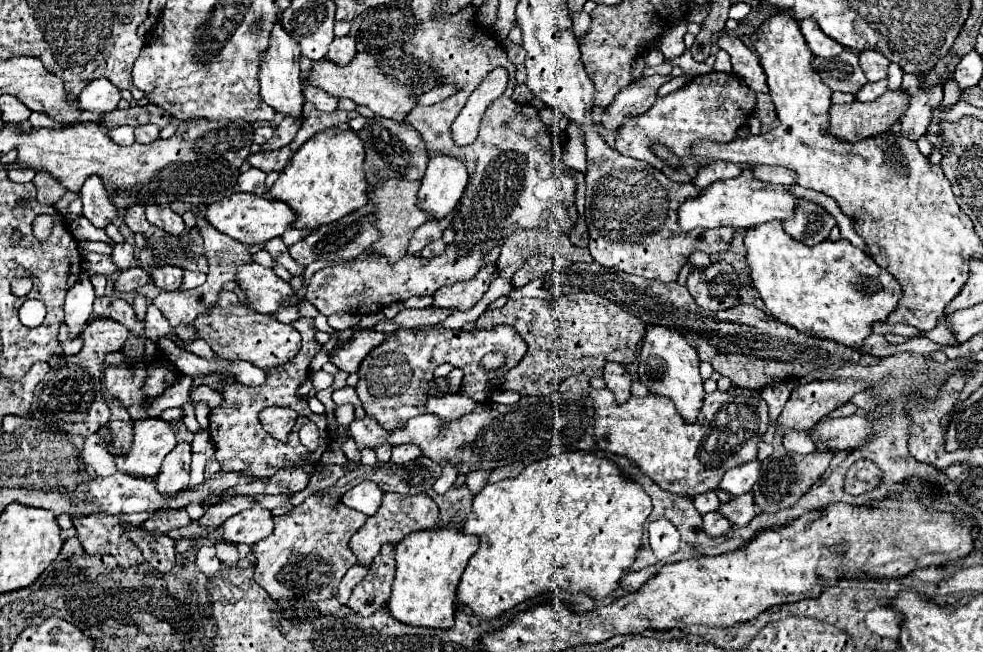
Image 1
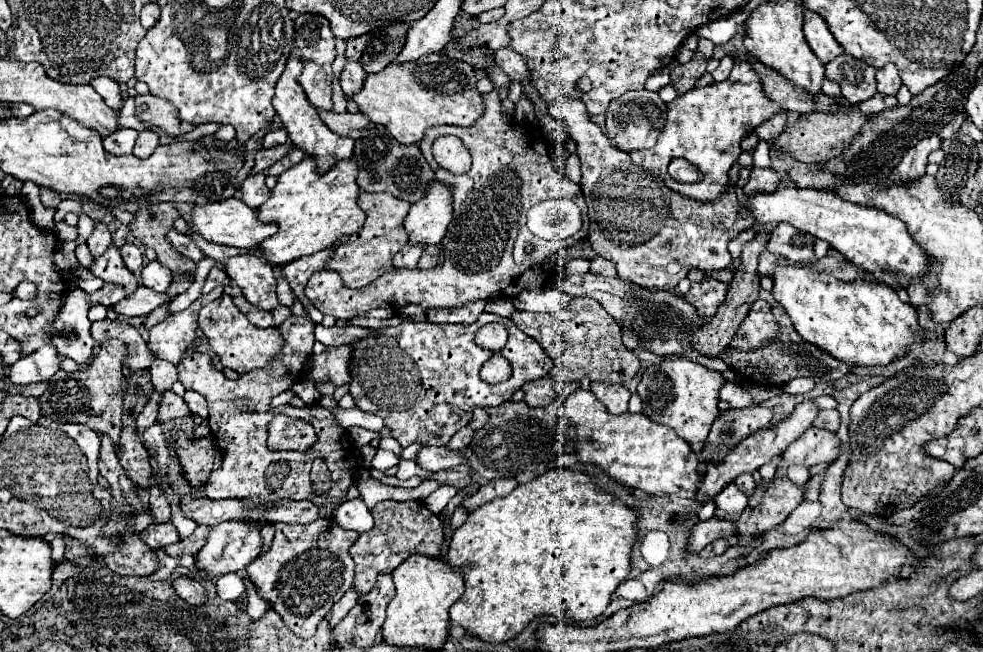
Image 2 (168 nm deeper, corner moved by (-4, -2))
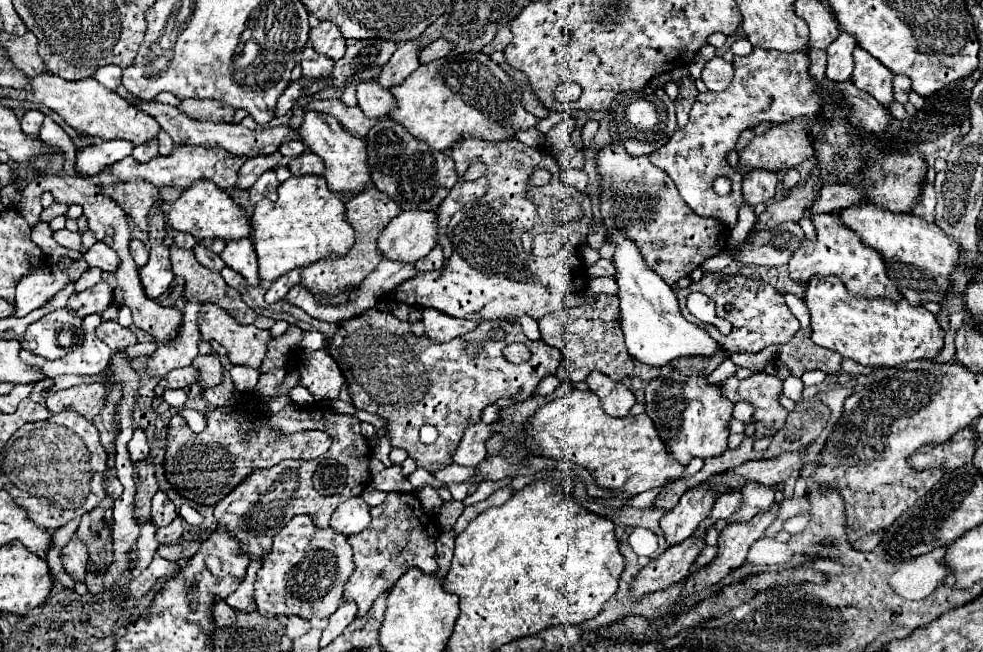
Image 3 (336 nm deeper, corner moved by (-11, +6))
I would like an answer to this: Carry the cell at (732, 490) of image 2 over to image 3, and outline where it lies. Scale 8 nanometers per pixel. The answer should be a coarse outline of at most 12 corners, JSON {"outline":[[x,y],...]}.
{"outline":[[740,491],[720,495],[710,515],[696,527],[694,539],[704,539],[718,519],[740,507]]}

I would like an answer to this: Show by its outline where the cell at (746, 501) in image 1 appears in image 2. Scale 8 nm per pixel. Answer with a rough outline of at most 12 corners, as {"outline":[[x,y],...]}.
{"outline":[[699,521],[689,537],[691,551],[701,551],[719,537],[737,539],[733,521]]}

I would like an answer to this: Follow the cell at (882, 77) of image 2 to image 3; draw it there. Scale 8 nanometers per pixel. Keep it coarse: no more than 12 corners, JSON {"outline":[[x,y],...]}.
{"outline":[[894,77],[894,97],[898,103],[908,103],[912,91],[910,79]]}

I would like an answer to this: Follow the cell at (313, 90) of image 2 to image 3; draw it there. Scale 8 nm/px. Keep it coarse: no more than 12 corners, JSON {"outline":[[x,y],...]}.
{"outline":[[312,47],[302,51],[302,75],[326,79],[332,59],[318,55]]}

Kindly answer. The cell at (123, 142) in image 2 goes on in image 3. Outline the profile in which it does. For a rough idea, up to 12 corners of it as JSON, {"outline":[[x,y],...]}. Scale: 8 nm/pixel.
{"outline":[[120,139],[76,149],[76,173],[98,175],[128,157],[132,143]]}

